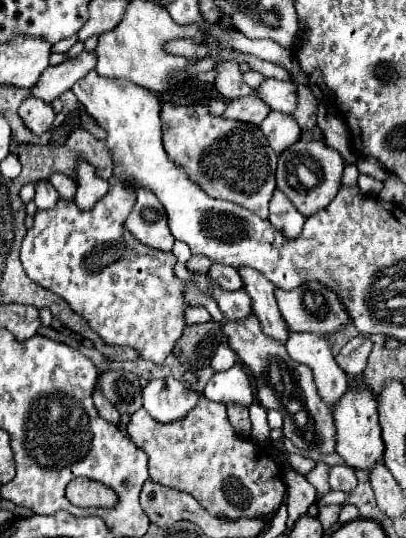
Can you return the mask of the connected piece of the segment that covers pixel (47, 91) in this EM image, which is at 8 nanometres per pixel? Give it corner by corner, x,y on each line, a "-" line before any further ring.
82,51
82,55
74,59
66,59
64,63
56,67
48,67
36,87
32,87
32,95
52,103
58,99
64,91
72,89
76,81
80,81
88,71
96,67
96,53
94,51

